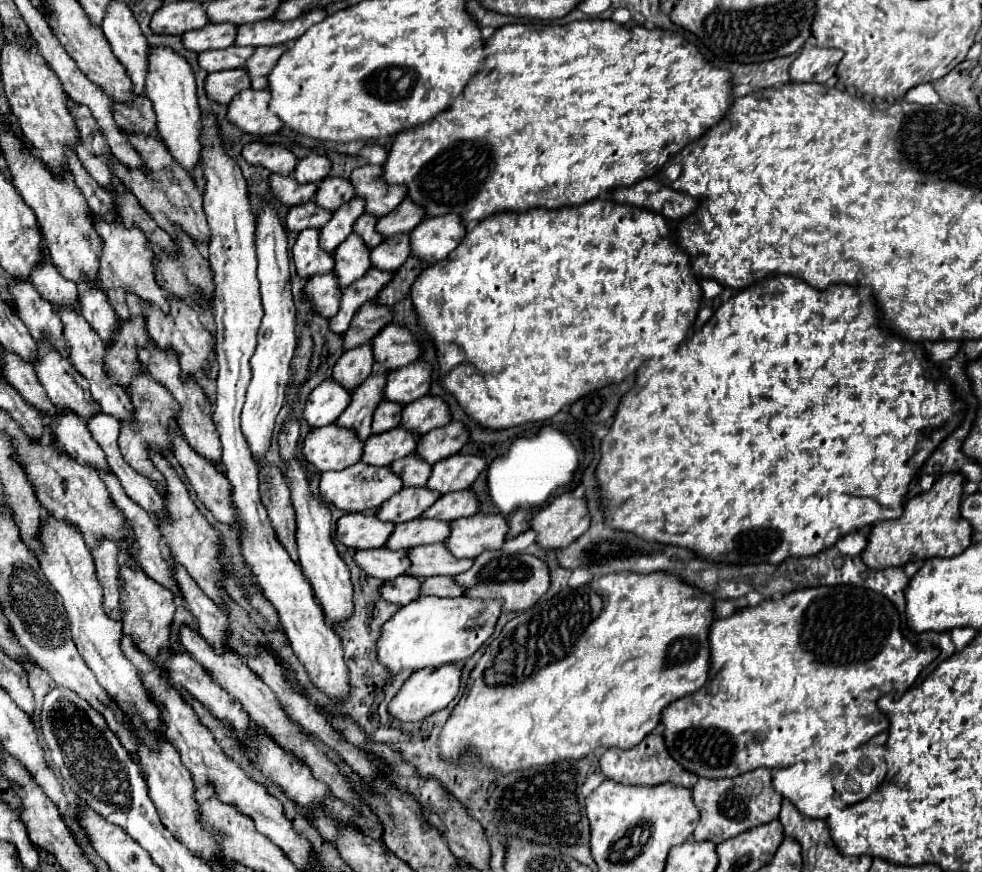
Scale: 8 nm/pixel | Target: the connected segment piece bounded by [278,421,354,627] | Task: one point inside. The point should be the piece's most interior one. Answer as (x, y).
(329, 576)

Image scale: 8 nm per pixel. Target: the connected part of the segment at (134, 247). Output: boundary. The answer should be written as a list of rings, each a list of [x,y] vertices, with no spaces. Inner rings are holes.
[[[92,215],[92,223],[96,227],[98,237],[102,239],[102,255],[100,255],[100,269],[98,269],[100,285],[106,293],[110,305],[118,313],[118,317],[122,317],[122,319],[128,317],[128,307],[124,301],[126,291],[136,293],[144,301],[150,301],[150,303],[158,305],[160,309],[168,311],[166,293],[158,287],[158,283],[154,279],[154,269],[156,269],[154,253],[150,249],[150,241],[144,237],[144,233],[136,225],[126,227],[126,225],[122,225],[122,221],[106,223],[106,221],[98,219],[96,215]]]

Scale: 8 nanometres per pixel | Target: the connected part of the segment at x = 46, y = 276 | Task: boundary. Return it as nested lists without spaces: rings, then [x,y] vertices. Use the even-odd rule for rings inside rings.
[[[42,253],[40,261],[30,273],[30,281],[36,287],[36,291],[50,303],[72,305],[78,309],[76,285],[70,283],[68,279],[62,279],[62,275],[58,275],[58,269],[54,269],[54,263],[50,261],[48,253]]]

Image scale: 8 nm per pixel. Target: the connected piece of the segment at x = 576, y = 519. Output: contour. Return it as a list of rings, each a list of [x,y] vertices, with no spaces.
[[[564,493],[552,499],[544,509],[540,509],[532,521],[530,529],[536,533],[536,543],[542,549],[562,549],[578,539],[590,525],[586,501],[570,497]]]

